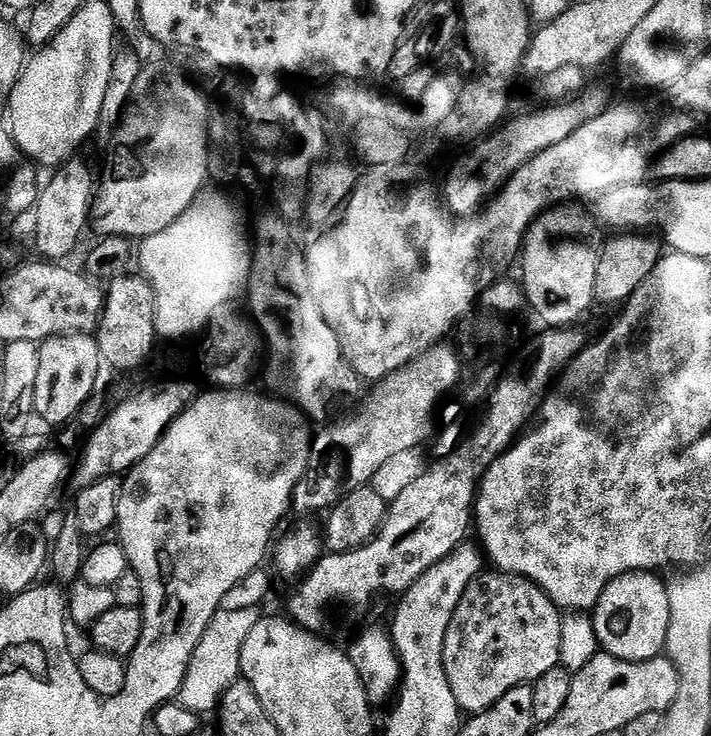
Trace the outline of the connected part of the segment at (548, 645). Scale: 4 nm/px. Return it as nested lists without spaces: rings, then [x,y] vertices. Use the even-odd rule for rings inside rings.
[[[488,570],[477,576],[466,594],[462,594],[462,602],[458,602],[444,647],[446,678],[450,678],[450,690],[458,698],[461,713],[485,712],[502,694],[510,694],[510,690],[523,684],[531,686],[546,670],[554,670],[561,663],[563,625],[561,609],[534,581],[499,570]]]

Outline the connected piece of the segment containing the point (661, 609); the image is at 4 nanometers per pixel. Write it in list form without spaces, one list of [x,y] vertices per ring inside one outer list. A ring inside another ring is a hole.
[[[655,571],[627,572],[614,578],[614,582],[602,590],[602,598],[597,602],[591,618],[599,647],[607,655],[640,664],[644,660],[653,660],[665,651],[672,617],[668,597],[670,588],[656,576],[659,575]]]

